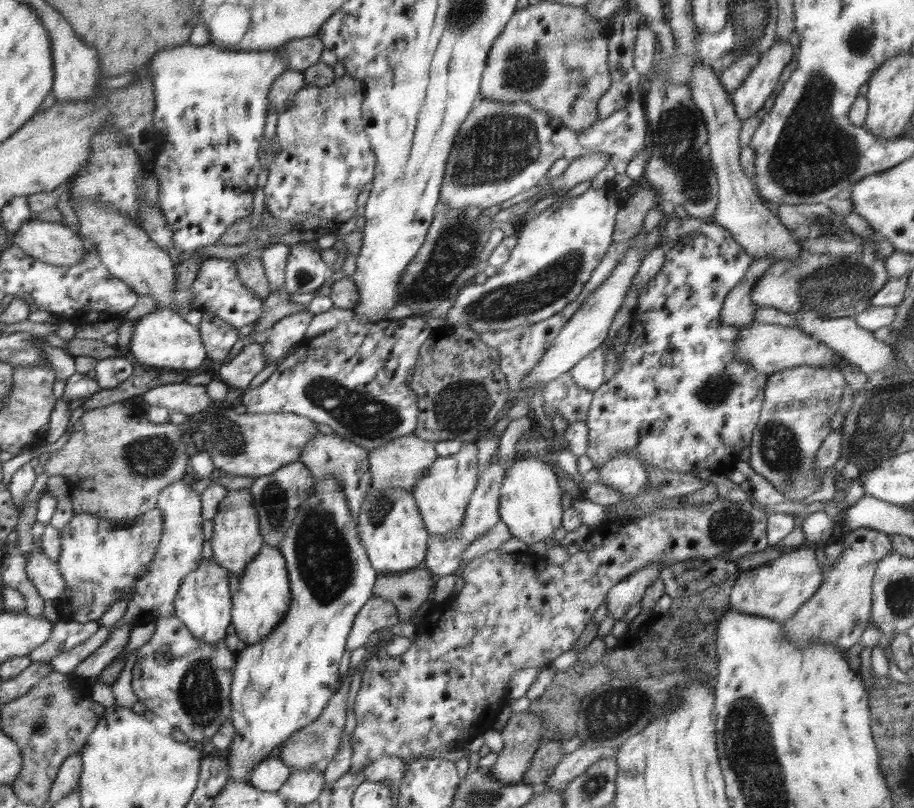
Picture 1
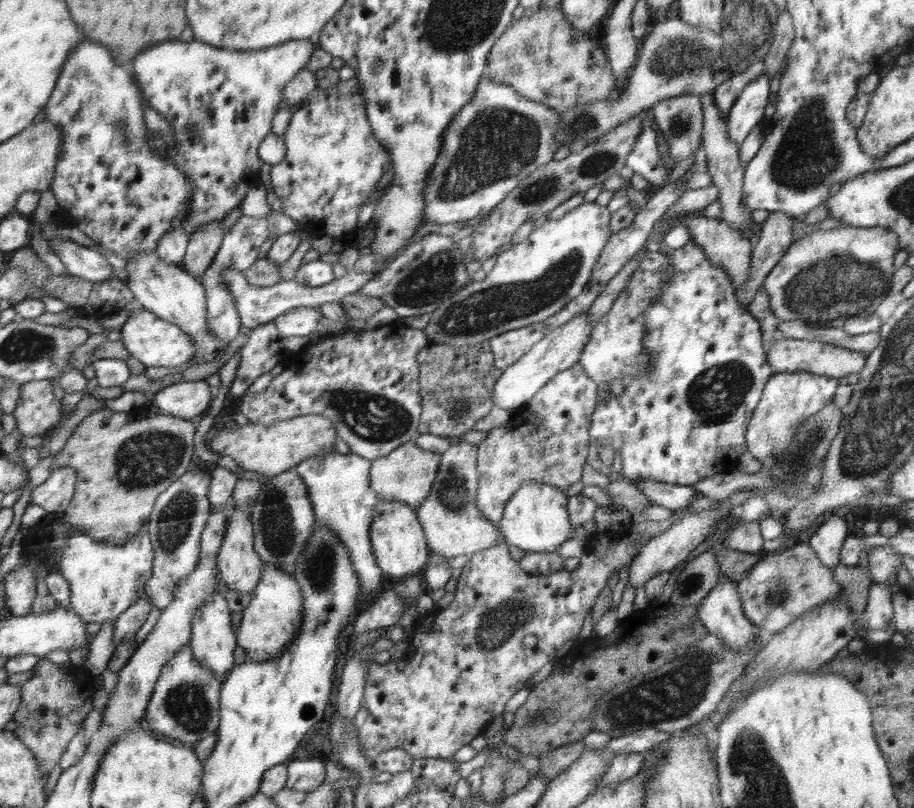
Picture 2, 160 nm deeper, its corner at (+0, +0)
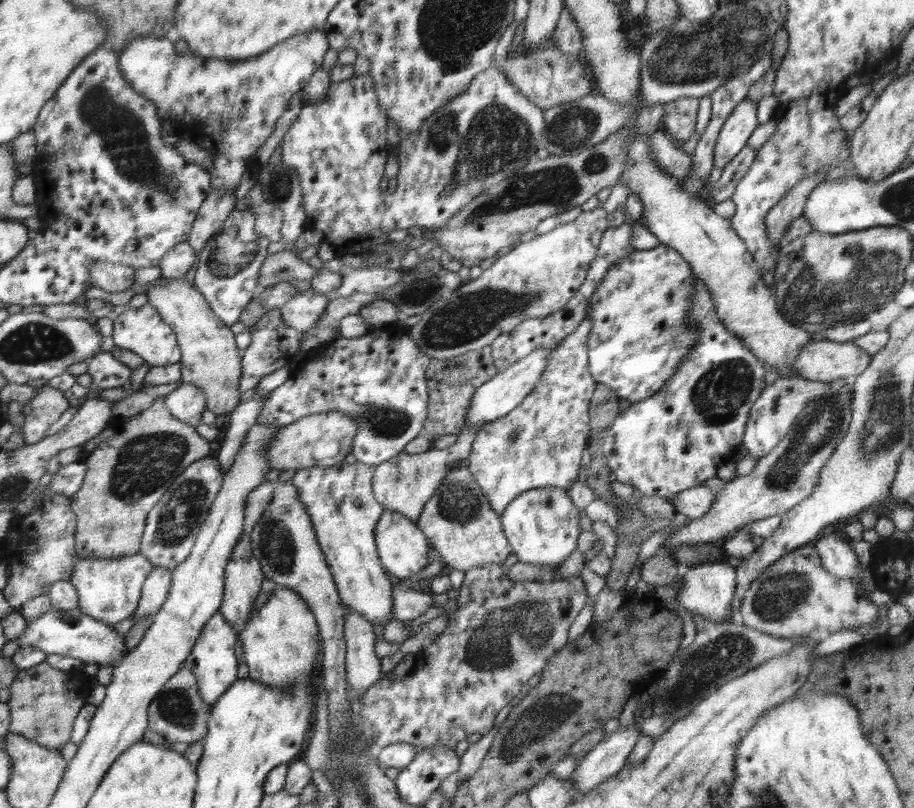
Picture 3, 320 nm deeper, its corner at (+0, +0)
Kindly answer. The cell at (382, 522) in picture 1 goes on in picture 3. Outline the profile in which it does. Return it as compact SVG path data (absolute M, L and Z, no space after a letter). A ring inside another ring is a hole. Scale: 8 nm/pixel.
M387 508L377 522L375 543L382 567L393 580L416 576L428 565L432 550L429 538L415 522L402 513L389 511Z

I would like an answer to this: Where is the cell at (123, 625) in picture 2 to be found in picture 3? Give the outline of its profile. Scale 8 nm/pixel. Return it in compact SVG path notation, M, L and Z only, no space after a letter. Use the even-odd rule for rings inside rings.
M164 568L152 570L147 582L143 584L142 599L131 619L138 622L144 616L155 616L168 597L171 583L170 571L164 570Z

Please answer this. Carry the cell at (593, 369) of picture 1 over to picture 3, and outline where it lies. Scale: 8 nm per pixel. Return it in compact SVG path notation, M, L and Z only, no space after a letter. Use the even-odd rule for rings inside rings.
M666 244L636 250L612 265L587 306L592 321L586 341L592 378L631 403L656 394L699 339L699 328L689 319L693 292L689 264Z

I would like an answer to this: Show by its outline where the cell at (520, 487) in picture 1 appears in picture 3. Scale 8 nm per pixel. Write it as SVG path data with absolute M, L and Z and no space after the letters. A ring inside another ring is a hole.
M560 487L531 488L519 494L501 514L504 534L518 561L526 565L560 565L577 550L582 510L565 489Z

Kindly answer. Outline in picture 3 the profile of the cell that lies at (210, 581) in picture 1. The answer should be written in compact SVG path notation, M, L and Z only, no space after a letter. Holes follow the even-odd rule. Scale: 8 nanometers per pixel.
M216 612L216 615L211 617L203 629L202 635L195 643L194 650L186 658L187 667L198 677L201 696L203 696L204 702L210 706L217 703L220 696L223 696L224 692L235 684L236 670L238 670L238 660L236 660L236 652L234 652L236 642L238 642L236 630L228 626L224 614Z

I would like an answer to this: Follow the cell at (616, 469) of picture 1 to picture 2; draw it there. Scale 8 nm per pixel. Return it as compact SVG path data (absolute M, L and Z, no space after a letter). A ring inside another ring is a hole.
M628 480L636 485L647 496L654 507L665 506L669 512L686 510L697 495L696 490L689 486L668 484L657 480Z

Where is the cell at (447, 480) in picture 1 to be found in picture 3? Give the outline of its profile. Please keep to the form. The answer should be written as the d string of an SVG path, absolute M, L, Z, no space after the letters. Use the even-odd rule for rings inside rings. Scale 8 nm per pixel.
M460 458L451 467L438 490L424 505L416 524L429 538L431 548L440 554L450 570L468 571L492 563L504 563L513 553L501 523L489 500L469 471L469 459Z

